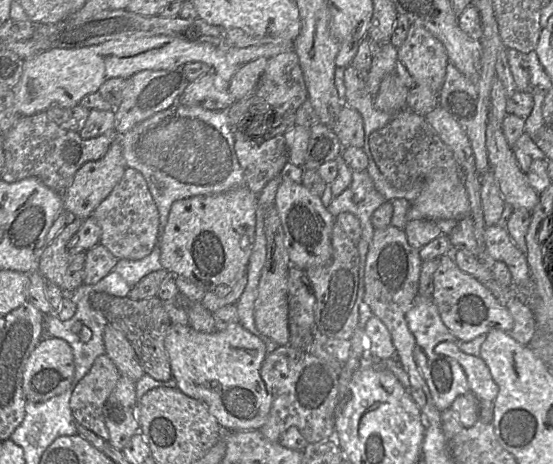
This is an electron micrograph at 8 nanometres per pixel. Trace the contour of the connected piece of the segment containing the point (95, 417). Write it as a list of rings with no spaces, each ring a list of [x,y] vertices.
[[[107,354],[98,356],[88,373],[75,385],[70,408],[75,421],[109,440],[103,408],[121,372]]]

